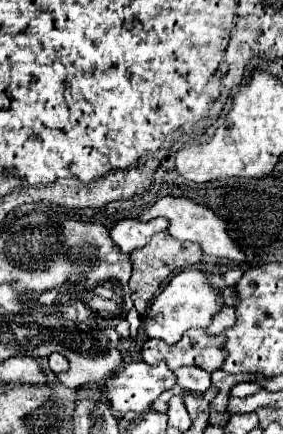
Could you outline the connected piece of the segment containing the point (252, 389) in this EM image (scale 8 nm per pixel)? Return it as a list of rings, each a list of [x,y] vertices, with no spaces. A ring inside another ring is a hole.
[[[241,382],[232,387],[230,397],[245,398],[256,393],[259,389],[263,388],[255,382]]]

